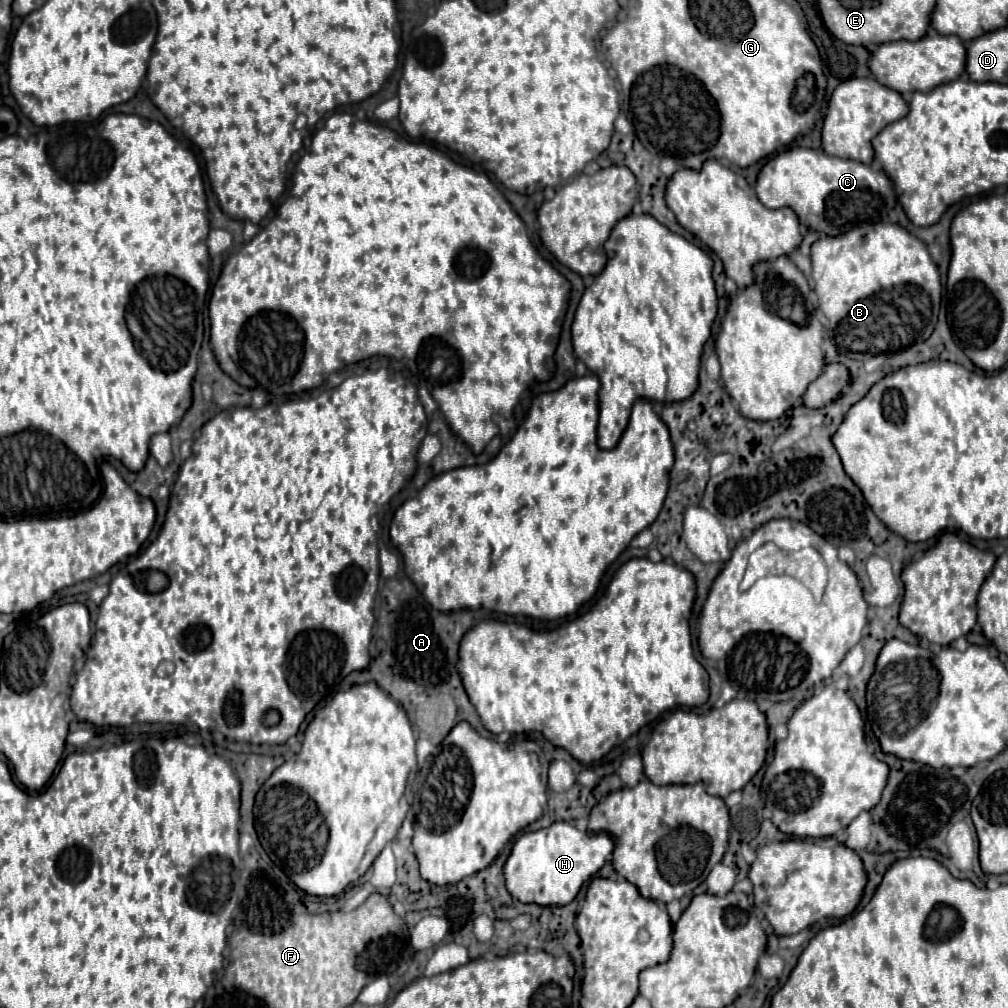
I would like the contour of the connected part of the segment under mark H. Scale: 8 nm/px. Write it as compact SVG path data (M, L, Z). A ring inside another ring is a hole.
M553 822L549 828L527 832L517 838L505 864L507 890L523 904L567 906L575 900L581 886L587 884L609 860L615 842L609 834L587 834L569 822Z

